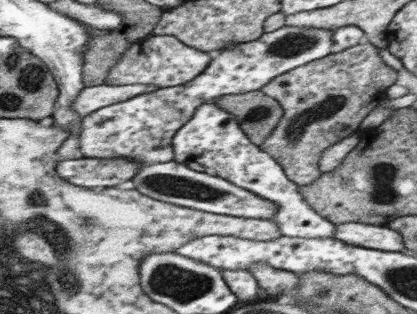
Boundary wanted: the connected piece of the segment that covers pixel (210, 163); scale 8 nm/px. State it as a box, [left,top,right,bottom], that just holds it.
[172,102,336,238]

